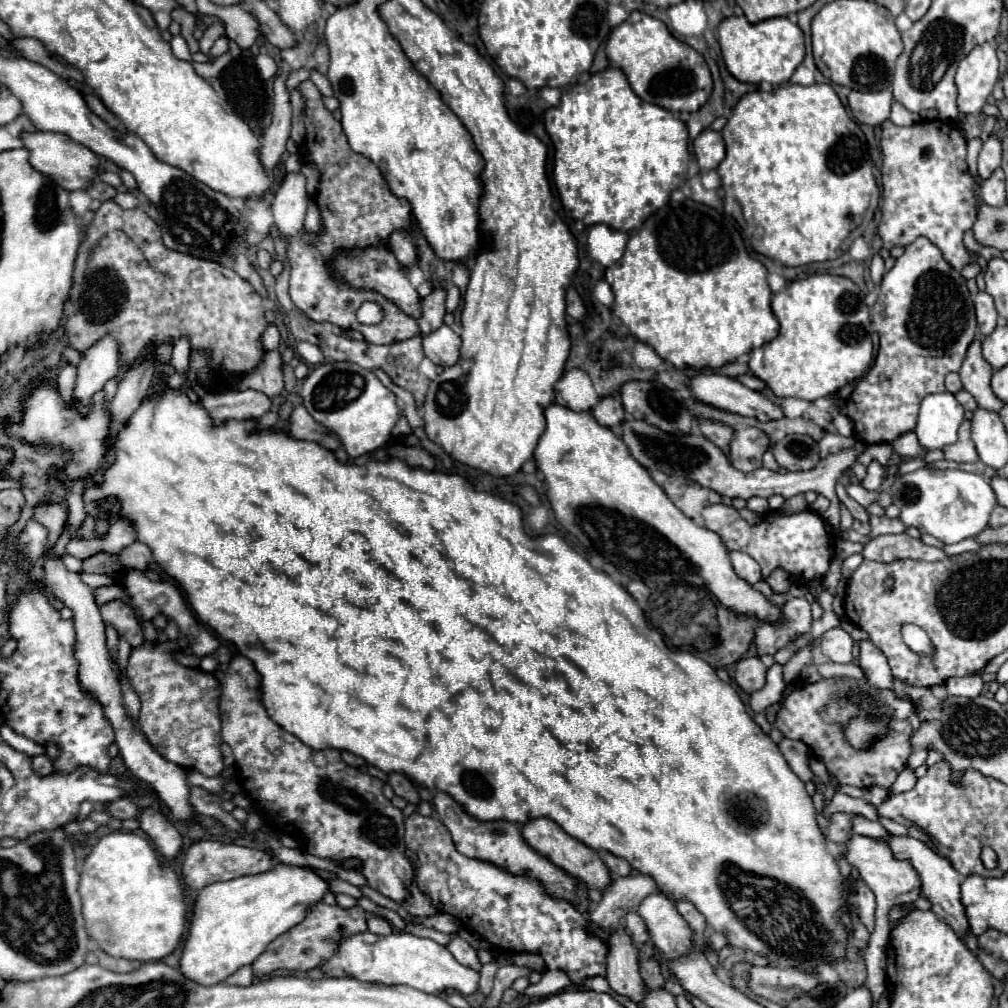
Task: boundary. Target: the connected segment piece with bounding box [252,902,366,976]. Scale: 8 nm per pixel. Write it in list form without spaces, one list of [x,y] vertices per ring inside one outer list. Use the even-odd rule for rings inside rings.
[[[318,902],[298,926],[290,928],[288,932],[284,932],[282,936],[278,936],[274,942],[268,944],[268,948],[252,962],[254,974],[264,976],[280,968],[300,970],[300,972],[312,970],[322,960],[330,958],[336,952],[338,940],[356,932],[364,932],[364,930],[366,930],[366,912],[360,906],[344,910],[340,906],[328,906],[324,902]]]

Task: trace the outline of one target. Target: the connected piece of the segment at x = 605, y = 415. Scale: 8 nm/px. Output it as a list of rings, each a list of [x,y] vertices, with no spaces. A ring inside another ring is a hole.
[[[602,396],[598,400],[598,404],[590,410],[590,414],[602,426],[616,426],[616,424],[620,424],[624,420],[624,408],[622,408],[622,404],[616,398],[612,398],[612,396]]]

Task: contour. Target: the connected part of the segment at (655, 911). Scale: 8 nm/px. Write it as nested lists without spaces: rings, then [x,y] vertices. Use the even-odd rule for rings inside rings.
[[[650,894],[638,906],[638,914],[644,918],[644,922],[650,930],[652,942],[662,952],[662,956],[674,956],[674,960],[678,960],[678,956],[686,956],[686,952],[690,952],[690,928],[686,928],[686,920],[682,920],[682,916],[678,916],[678,910],[668,896]]]

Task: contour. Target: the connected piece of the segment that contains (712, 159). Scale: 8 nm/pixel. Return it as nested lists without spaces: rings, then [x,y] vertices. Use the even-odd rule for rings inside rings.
[[[704,130],[694,140],[694,154],[698,158],[700,172],[710,172],[710,170],[718,168],[718,164],[726,156],[722,134],[720,132],[714,132],[714,130]]]

